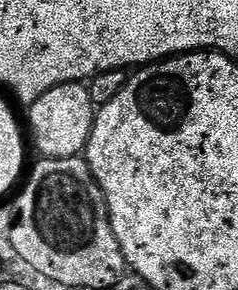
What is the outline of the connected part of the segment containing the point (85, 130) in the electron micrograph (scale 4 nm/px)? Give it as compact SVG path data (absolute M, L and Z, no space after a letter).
M71 81L54 87L50 91L46 91L46 95L42 95L42 99L27 106L26 129L30 134L31 144L32 141L36 144L41 158L79 157L87 150L97 112L98 107L90 99L87 84Z

